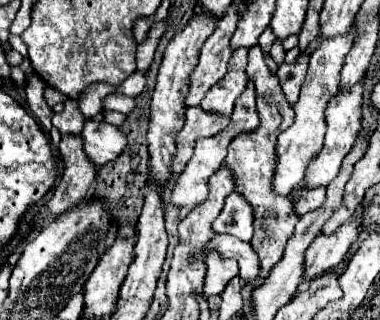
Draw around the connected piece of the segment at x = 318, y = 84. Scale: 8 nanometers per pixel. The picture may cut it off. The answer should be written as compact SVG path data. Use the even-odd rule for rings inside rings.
M354 29L348 35L334 37L330 41L322 41L322 45L314 51L314 55L310 55L310 67L308 67L306 79L304 79L302 89L300 89L300 99L294 105L296 119L286 131L282 131L278 135L276 147L274 147L276 163L274 163L272 191L276 195L288 195L292 191L292 187L302 179L302 173L306 169L306 161L310 161L310 157L314 157L314 153L318 153L318 149L322 147L324 109L326 109L328 101L334 97L334 93L338 93L340 69L342 69L346 53L352 47L352 39L354 39Z

